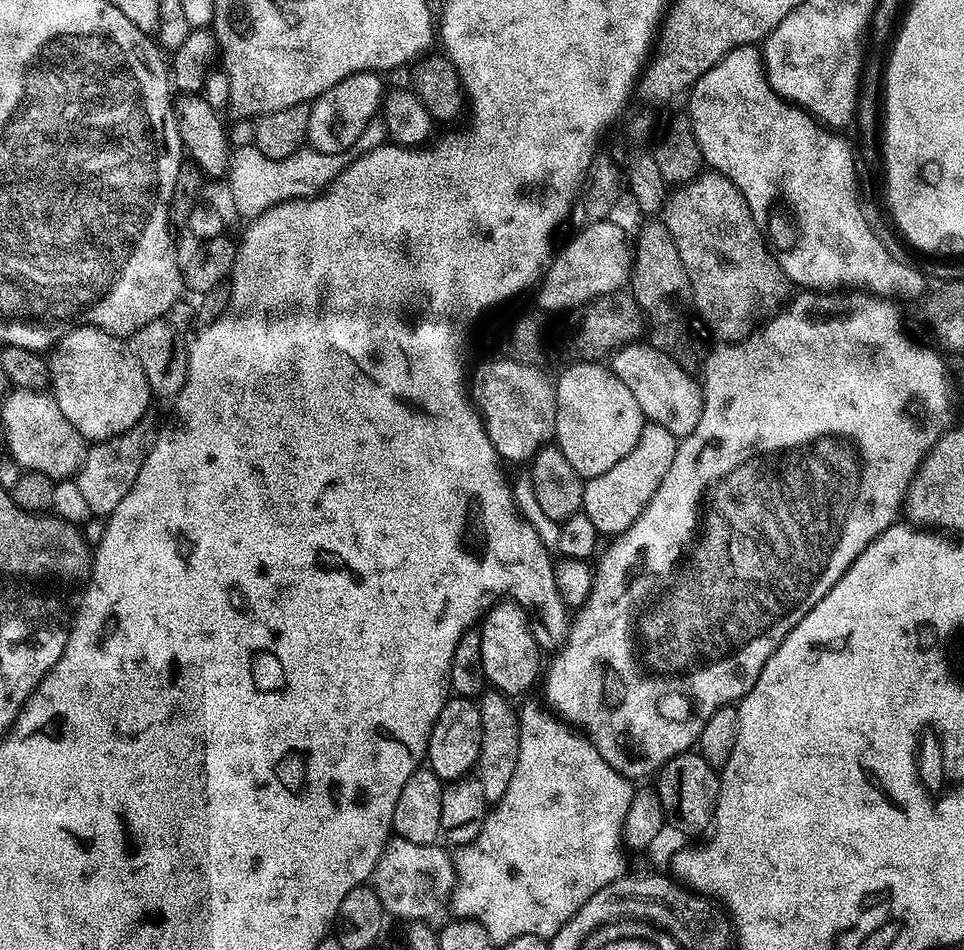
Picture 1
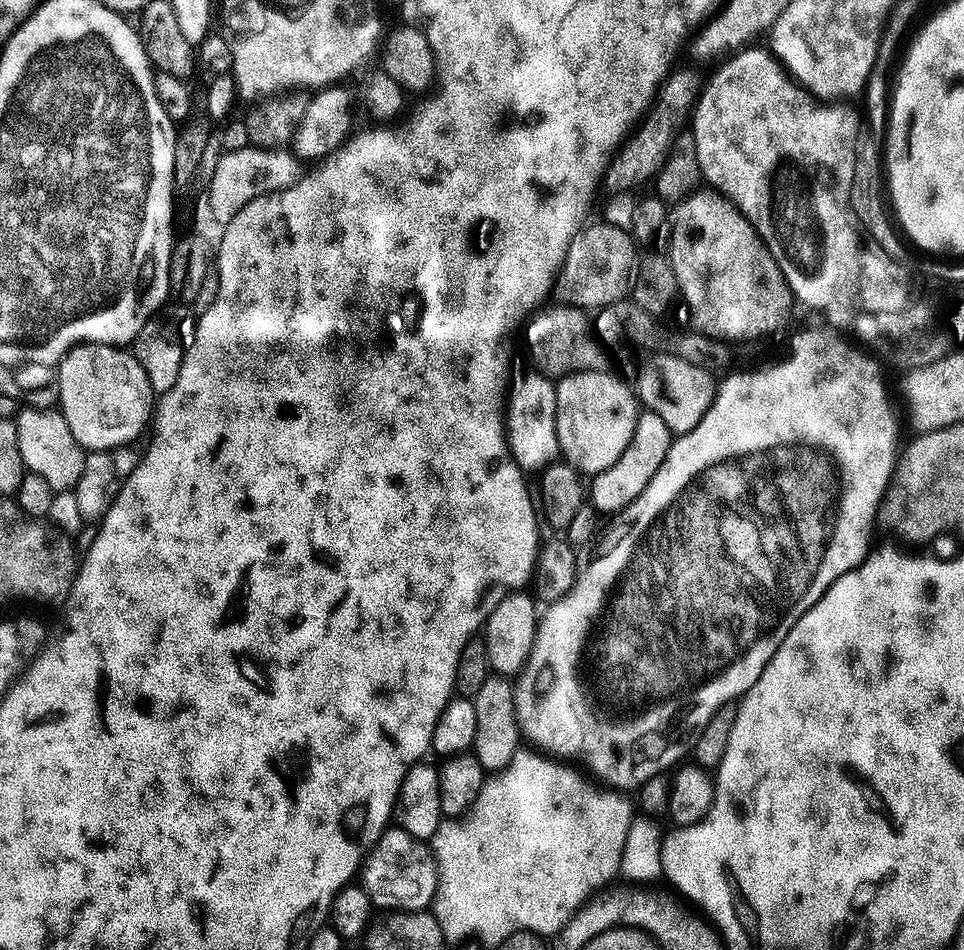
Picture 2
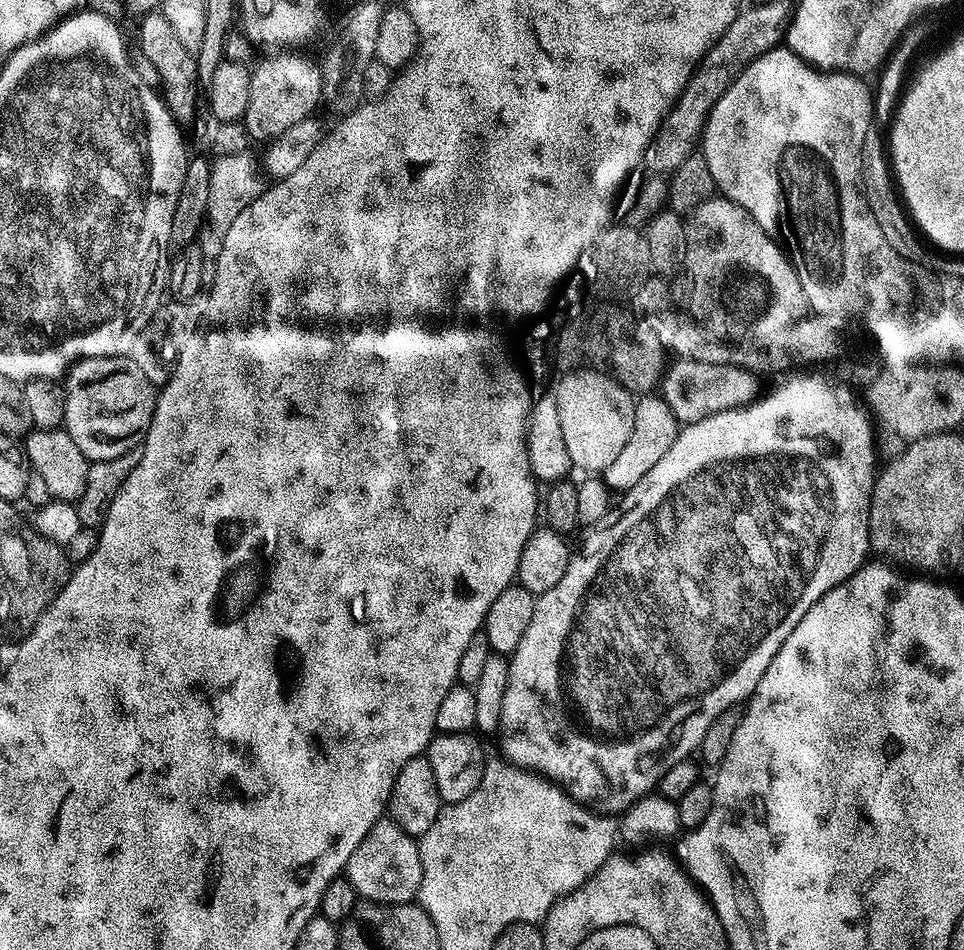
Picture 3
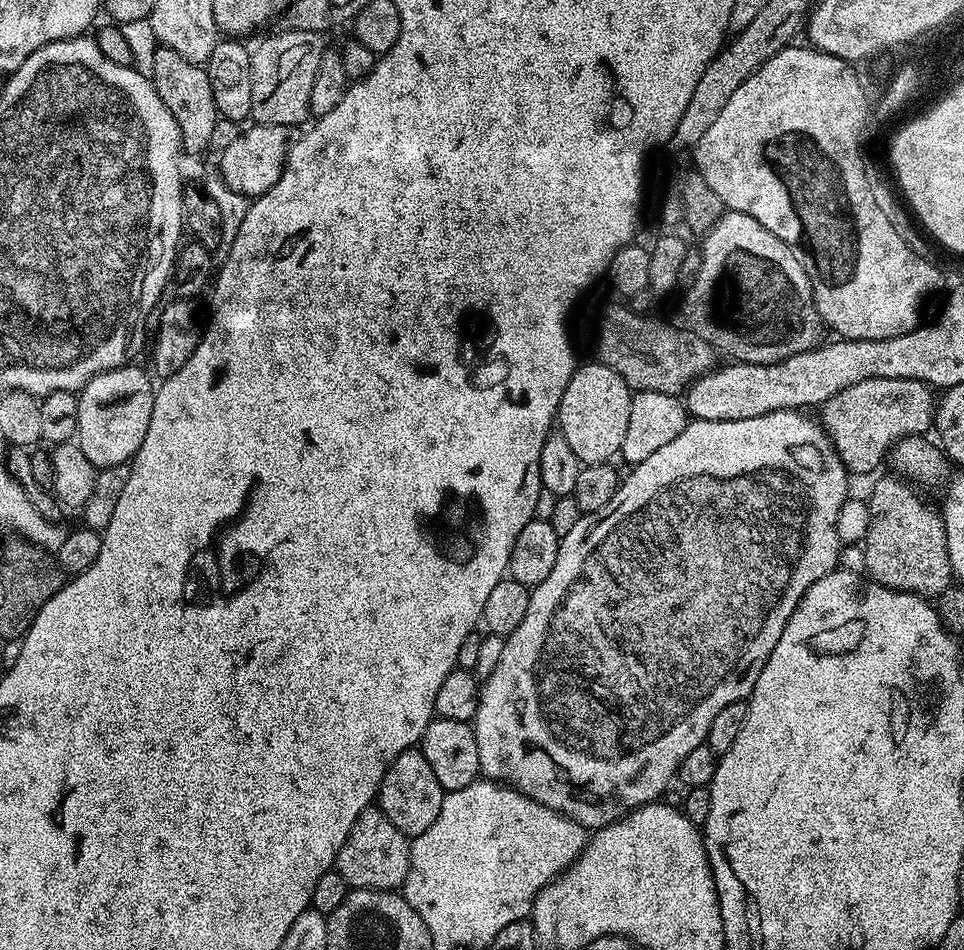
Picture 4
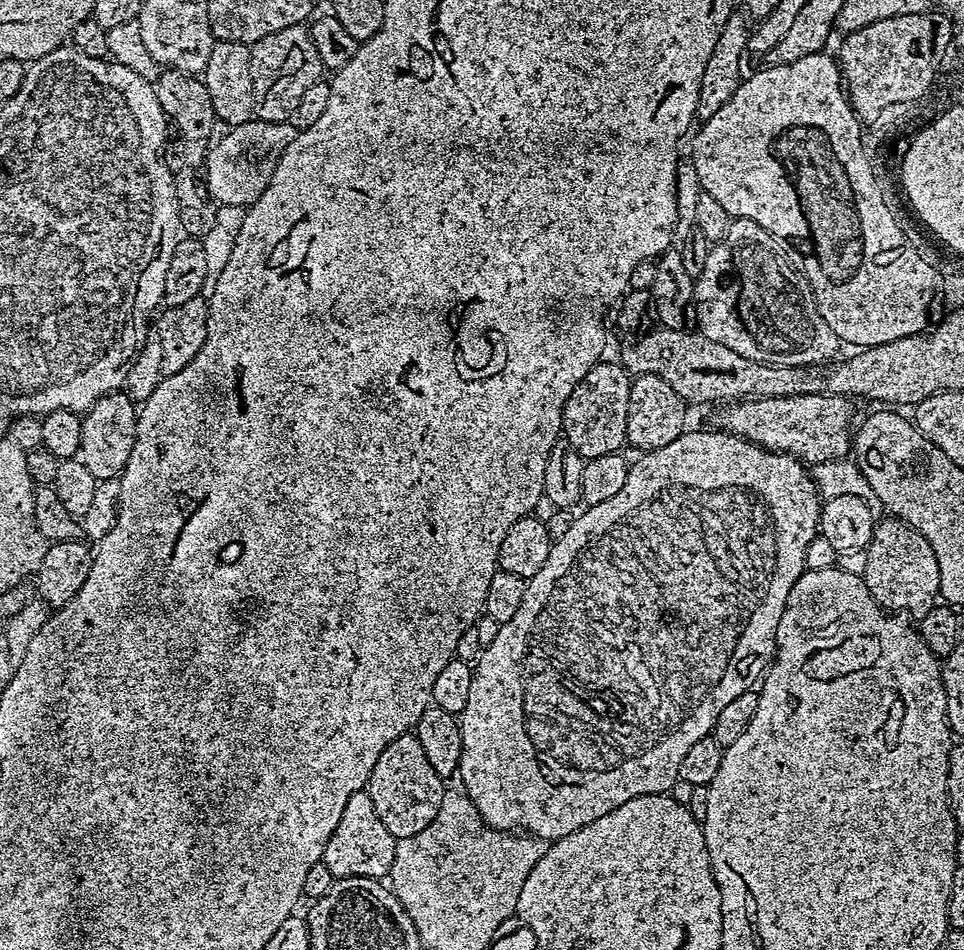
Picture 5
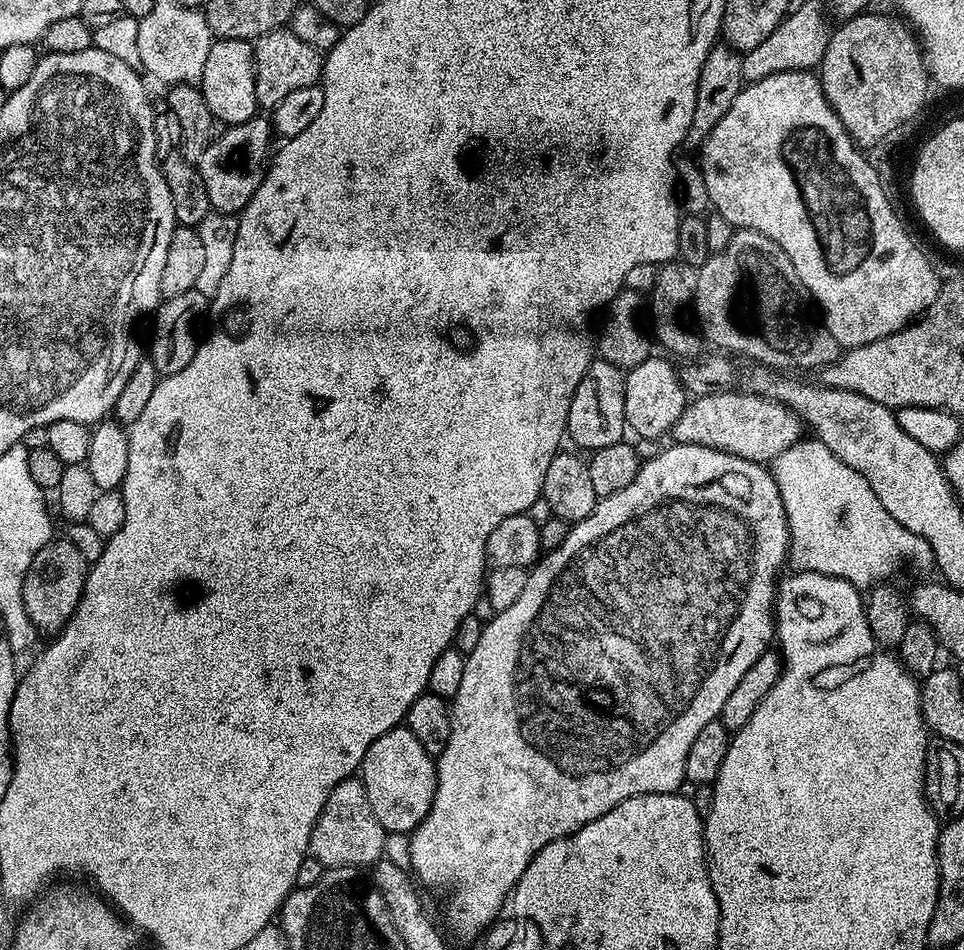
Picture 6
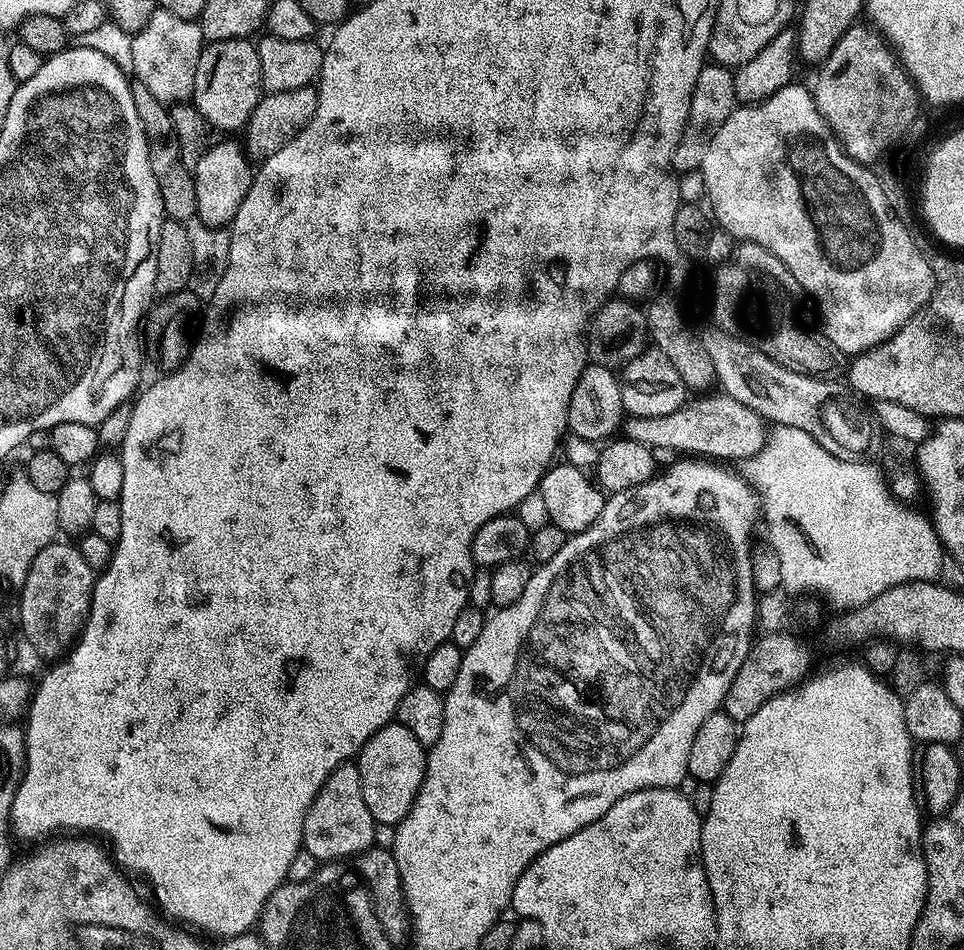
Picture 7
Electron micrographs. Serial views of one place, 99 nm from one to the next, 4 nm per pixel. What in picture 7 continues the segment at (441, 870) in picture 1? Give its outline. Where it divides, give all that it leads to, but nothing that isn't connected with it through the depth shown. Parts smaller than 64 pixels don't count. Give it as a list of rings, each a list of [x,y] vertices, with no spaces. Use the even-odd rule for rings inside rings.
[[[345,762],[326,778],[320,792],[304,815],[304,842],[302,847],[314,854],[317,862],[340,862],[343,856],[359,857],[360,853],[375,845],[376,819],[366,810],[366,798],[362,798],[360,770],[355,763]]]

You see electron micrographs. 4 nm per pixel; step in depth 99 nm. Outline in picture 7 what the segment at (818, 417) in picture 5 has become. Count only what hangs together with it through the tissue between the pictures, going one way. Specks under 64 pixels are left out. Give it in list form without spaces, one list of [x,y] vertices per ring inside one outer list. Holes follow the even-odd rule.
[[[704,394],[699,398],[689,399],[678,410],[674,410],[674,414],[634,416],[625,419],[622,424],[623,431],[628,431],[625,432],[627,439],[653,450],[669,448],[672,452],[680,452],[676,454],[695,454],[697,457],[711,458],[716,462],[746,462],[764,444],[765,419],[730,396],[712,395]]]

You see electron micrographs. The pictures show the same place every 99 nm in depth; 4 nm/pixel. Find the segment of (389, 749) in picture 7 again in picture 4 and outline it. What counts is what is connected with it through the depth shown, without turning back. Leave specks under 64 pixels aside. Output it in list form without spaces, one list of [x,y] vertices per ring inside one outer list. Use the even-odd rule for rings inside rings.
[[[419,747],[408,748],[386,770],[380,783],[378,807],[380,811],[394,822],[394,826],[404,836],[414,838],[422,834],[438,818],[438,810],[442,810],[444,788],[438,782],[434,770],[430,770],[430,762],[420,752]]]

